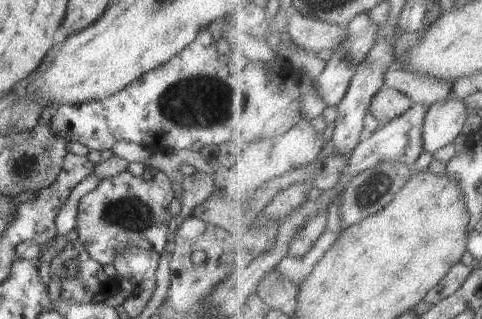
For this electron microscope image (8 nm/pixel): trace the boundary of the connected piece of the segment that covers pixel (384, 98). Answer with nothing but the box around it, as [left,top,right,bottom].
[371,85,415,126]

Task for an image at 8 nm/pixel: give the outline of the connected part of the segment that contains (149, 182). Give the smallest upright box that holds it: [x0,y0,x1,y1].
[74,167,176,265]

